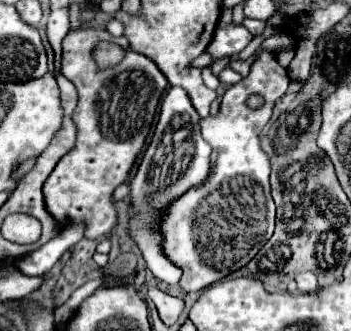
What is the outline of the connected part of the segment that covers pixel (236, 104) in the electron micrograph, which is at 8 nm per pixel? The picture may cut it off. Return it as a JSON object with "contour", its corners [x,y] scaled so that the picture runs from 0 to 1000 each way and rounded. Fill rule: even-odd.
{"contour":[[[746,154],[735,178],[712,202],[712,227],[689,239],[684,251],[661,257],[627,311],[627,335],[615,347],[593,347],[587,360],[570,360],[575,414],[604,444],[598,468],[598,529],[587,535],[587,553],[564,565],[541,565],[530,589],[513,589],[473,625],[473,650],[462,650],[462,758],[473,758],[473,776],[519,813],[513,867],[524,879],[570,879],[610,849],[638,843],[644,831],[689,813],[741,752],[746,740],[775,716],[781,704],[781,607],[769,589],[769,492],[758,462],[741,444],[741,396],[764,372],[775,347],[775,323],[786,299],[798,299],[826,257],[821,215],[792,196],[786,172],[769,154]],[[712,287],[741,287],[752,299],[752,317],[735,329],[712,329],[701,317],[701,299]]]}

